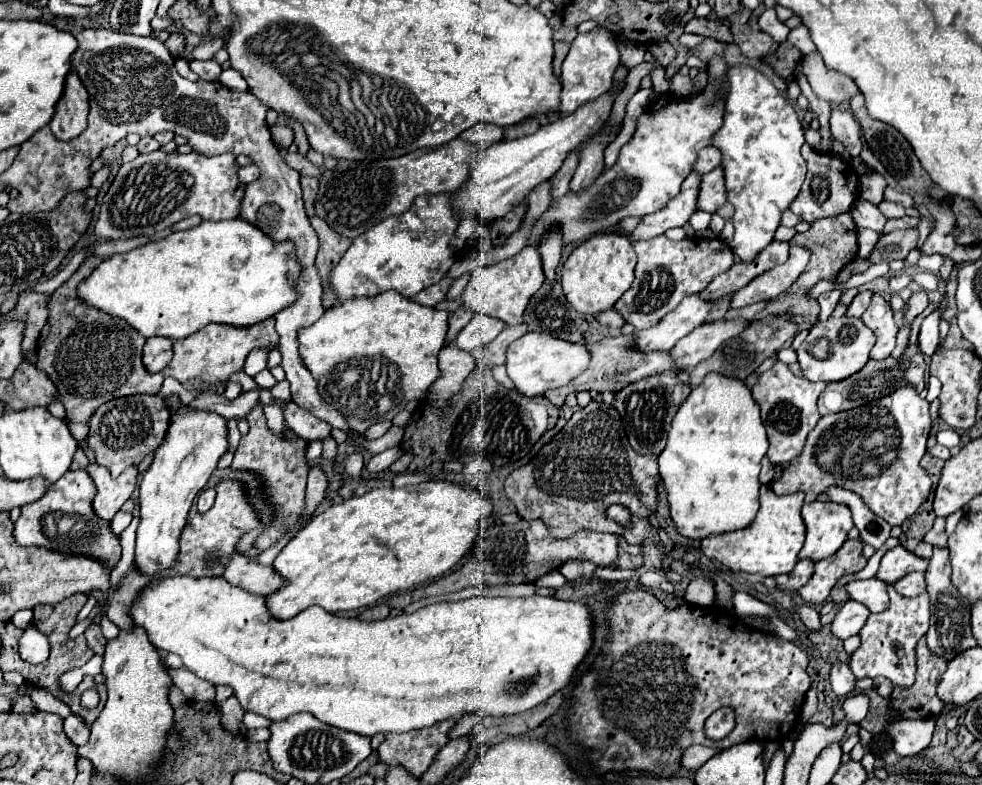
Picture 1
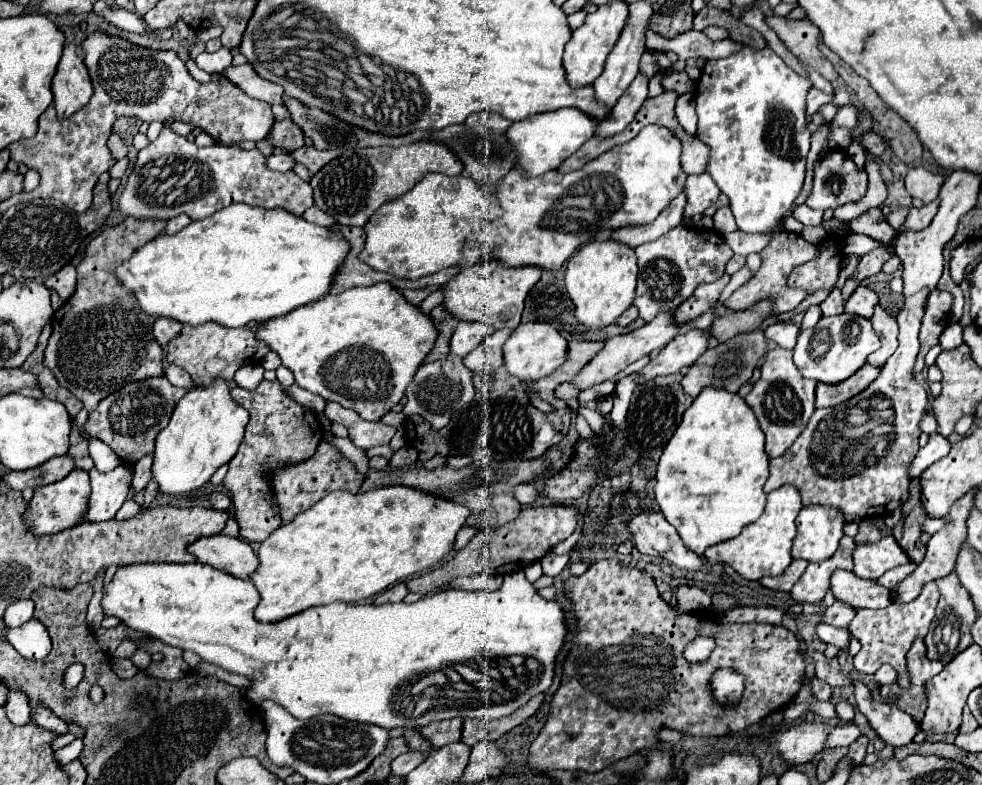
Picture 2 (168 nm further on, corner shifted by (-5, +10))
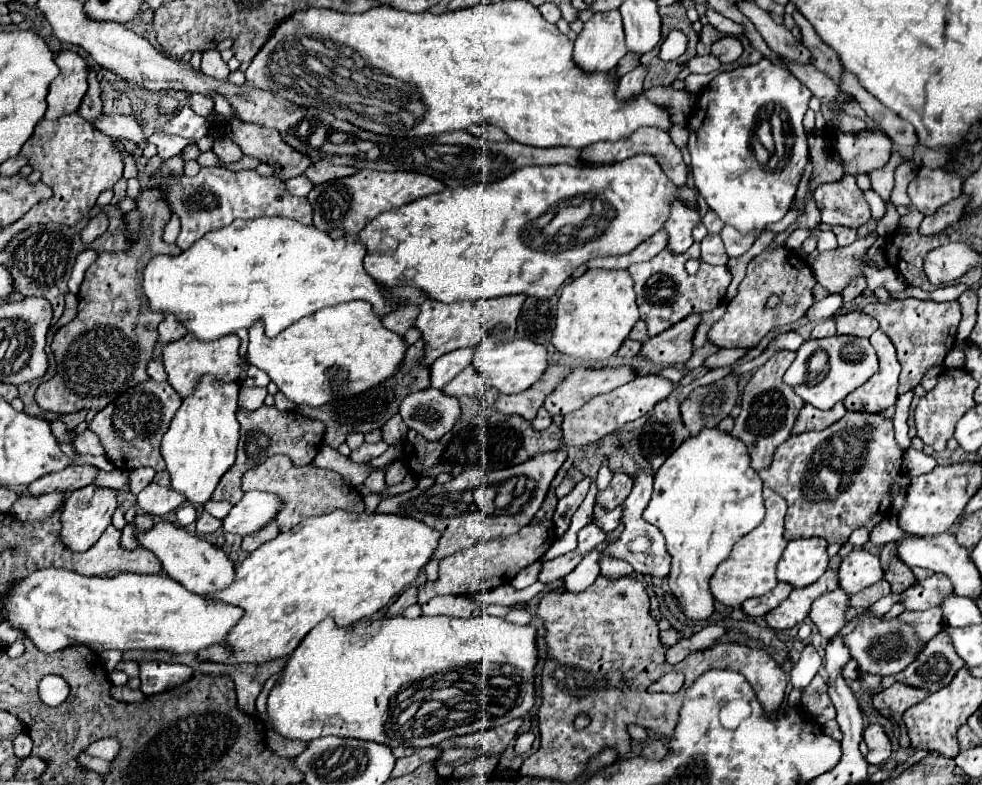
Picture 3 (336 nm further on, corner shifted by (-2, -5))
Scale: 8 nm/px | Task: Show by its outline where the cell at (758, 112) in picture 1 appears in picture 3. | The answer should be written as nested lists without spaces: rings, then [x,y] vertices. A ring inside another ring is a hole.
[[[767,59],[717,75],[699,95],[697,107],[687,123],[693,177],[705,203],[723,223],[737,227],[741,233],[765,231],[769,223],[779,221],[789,211],[809,159],[807,133],[803,127],[809,99],[811,91],[801,81],[793,79],[789,71]]]

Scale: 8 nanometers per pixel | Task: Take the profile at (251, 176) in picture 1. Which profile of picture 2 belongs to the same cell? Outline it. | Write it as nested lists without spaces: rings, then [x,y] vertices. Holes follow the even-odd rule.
[[[272,154],[266,158],[266,168],[270,170],[282,170],[282,172],[288,172],[294,168],[294,158],[290,154]]]

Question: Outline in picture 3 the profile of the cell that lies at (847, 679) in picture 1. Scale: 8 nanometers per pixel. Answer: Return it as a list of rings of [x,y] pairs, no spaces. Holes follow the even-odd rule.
[[[867,725],[863,739],[865,739],[867,747],[869,747],[869,753],[867,753],[865,759],[871,765],[881,765],[881,763],[885,763],[889,759],[889,755],[891,755],[891,741],[885,735],[881,725]]]

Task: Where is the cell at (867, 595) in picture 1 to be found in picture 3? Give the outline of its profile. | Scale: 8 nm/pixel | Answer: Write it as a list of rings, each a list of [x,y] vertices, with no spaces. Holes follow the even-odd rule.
[[[829,591],[813,601],[809,619],[817,627],[819,635],[831,639],[839,629],[845,627],[845,611],[849,607],[849,595],[845,591]]]

